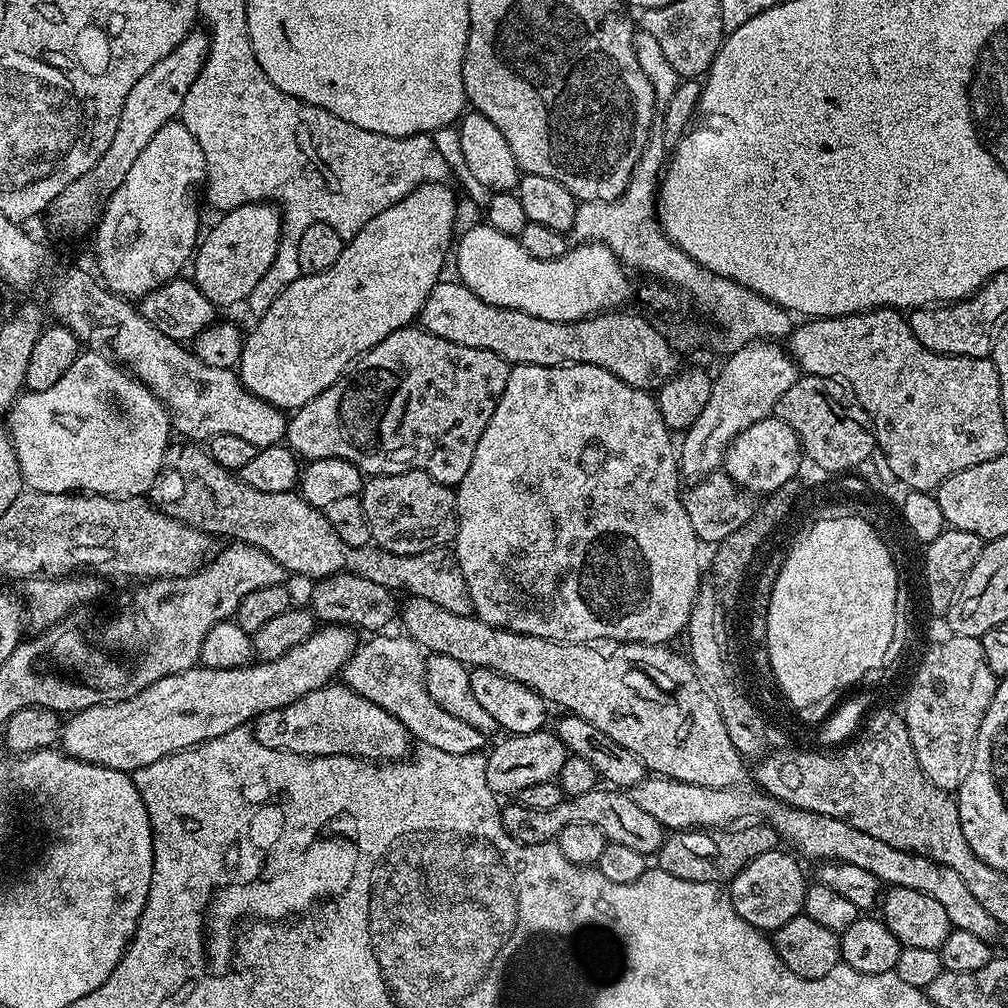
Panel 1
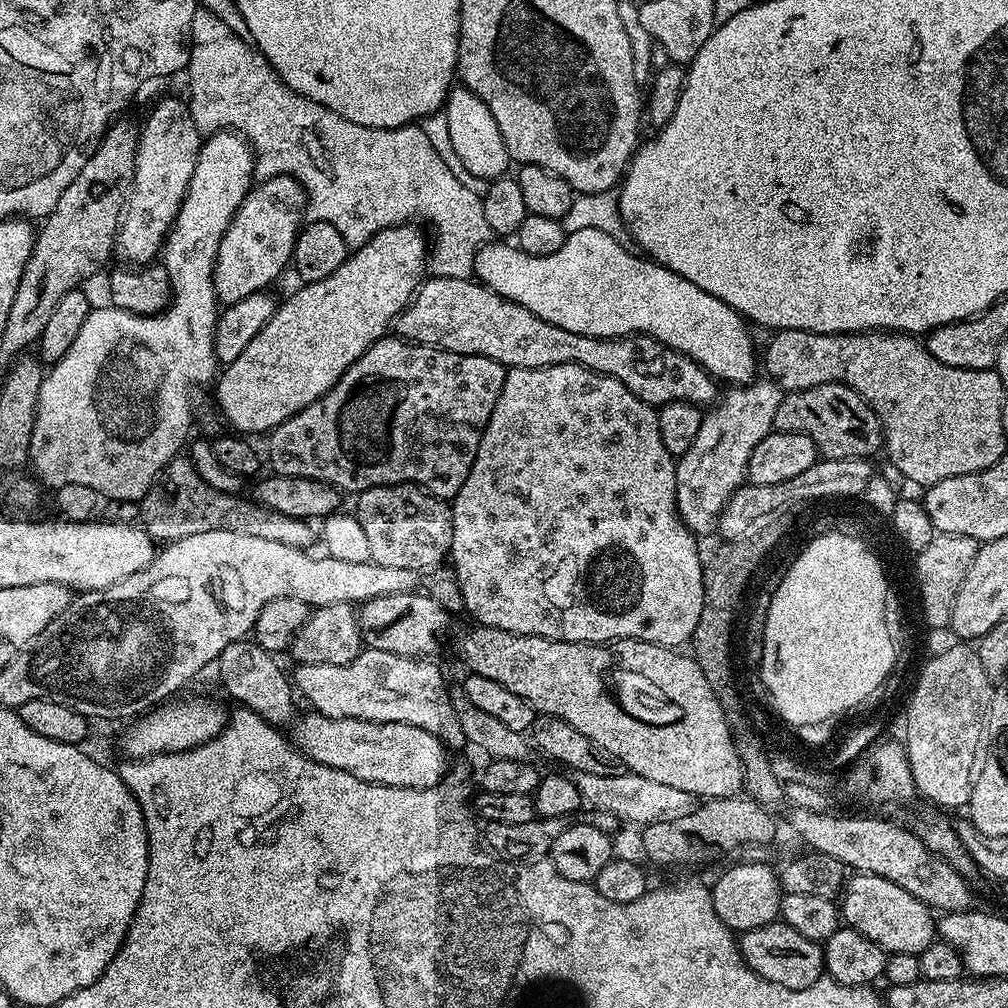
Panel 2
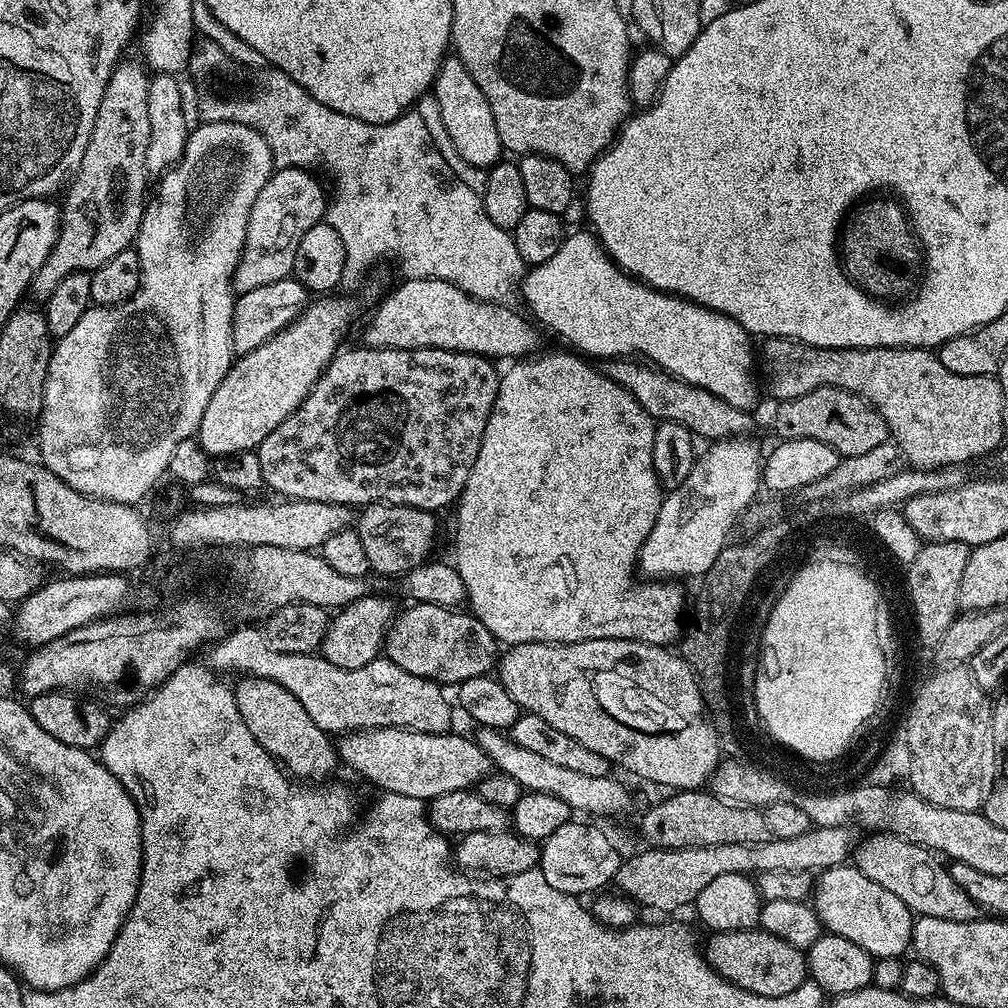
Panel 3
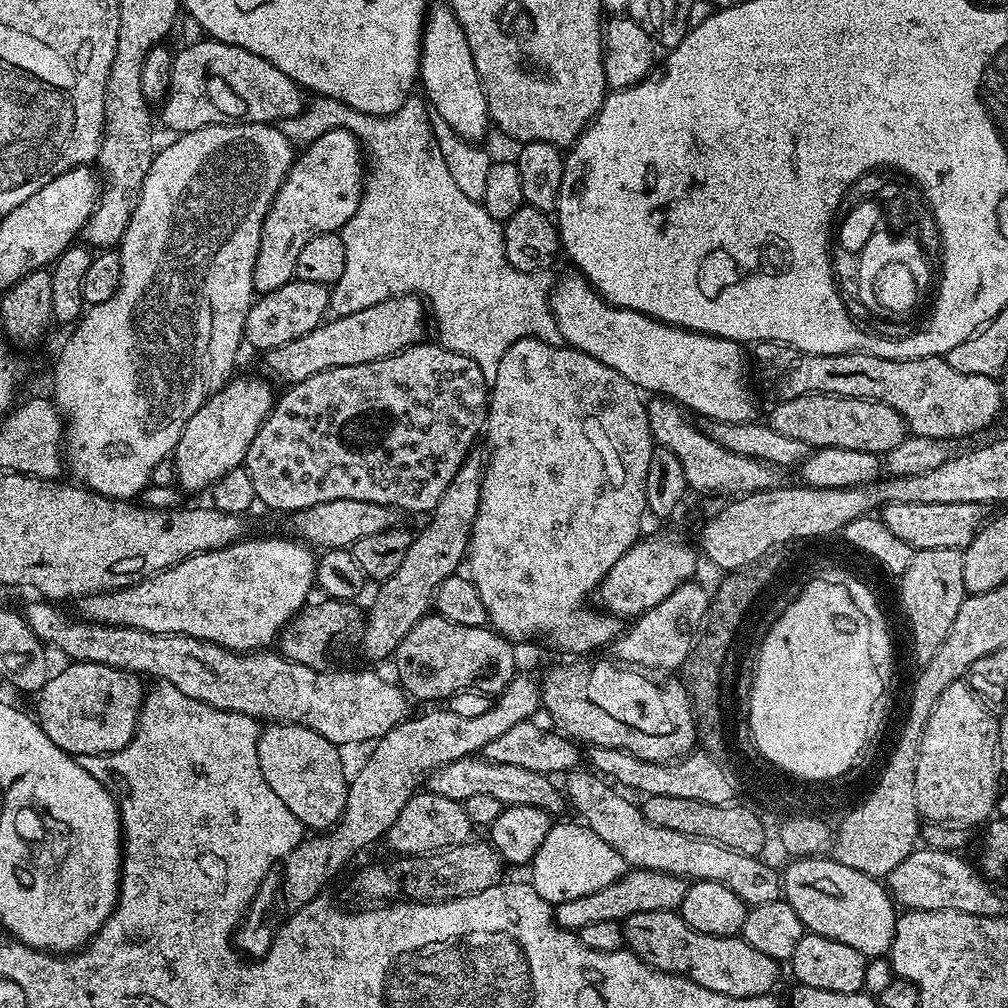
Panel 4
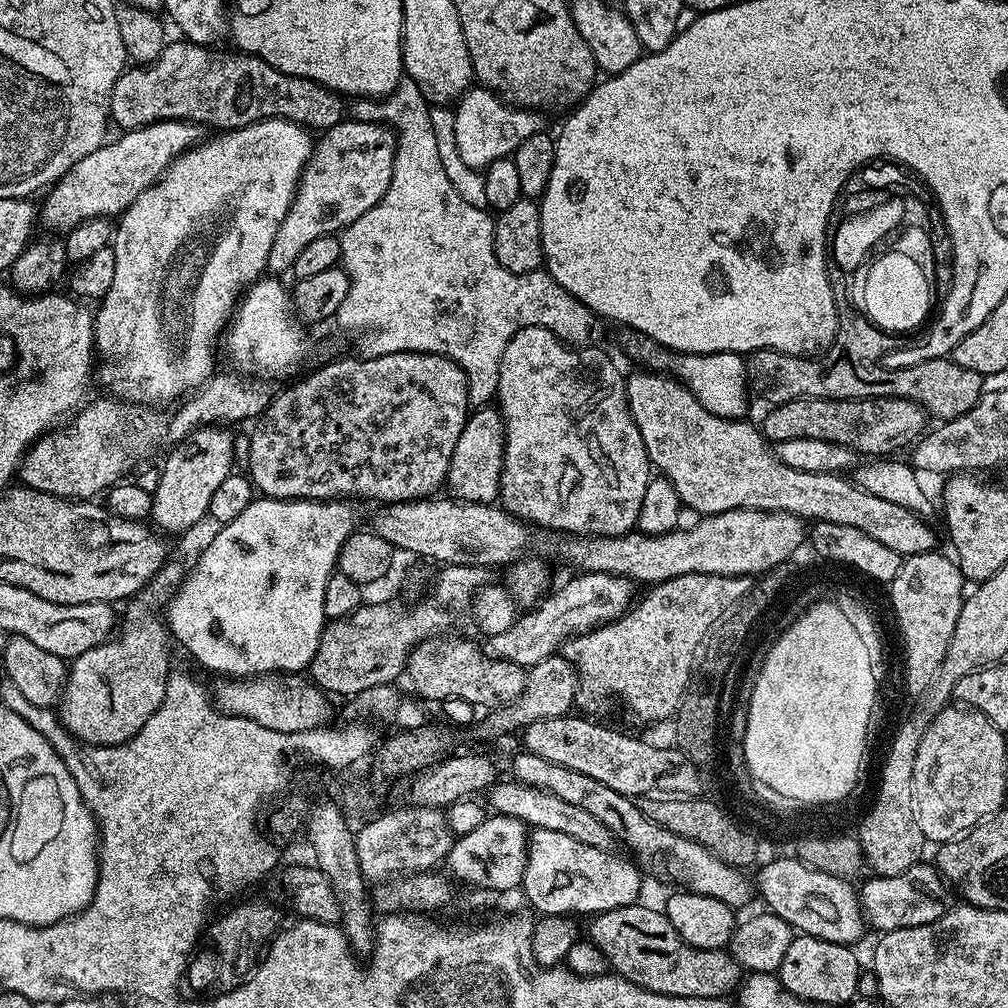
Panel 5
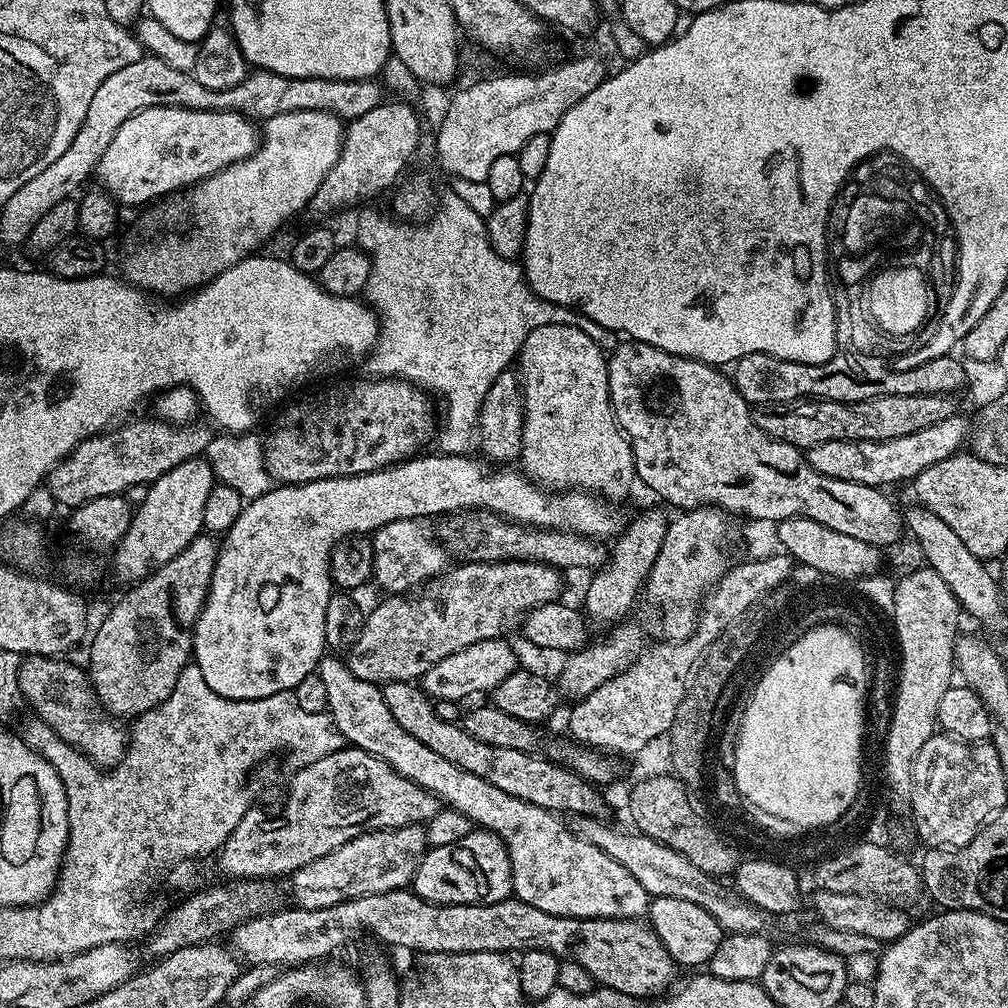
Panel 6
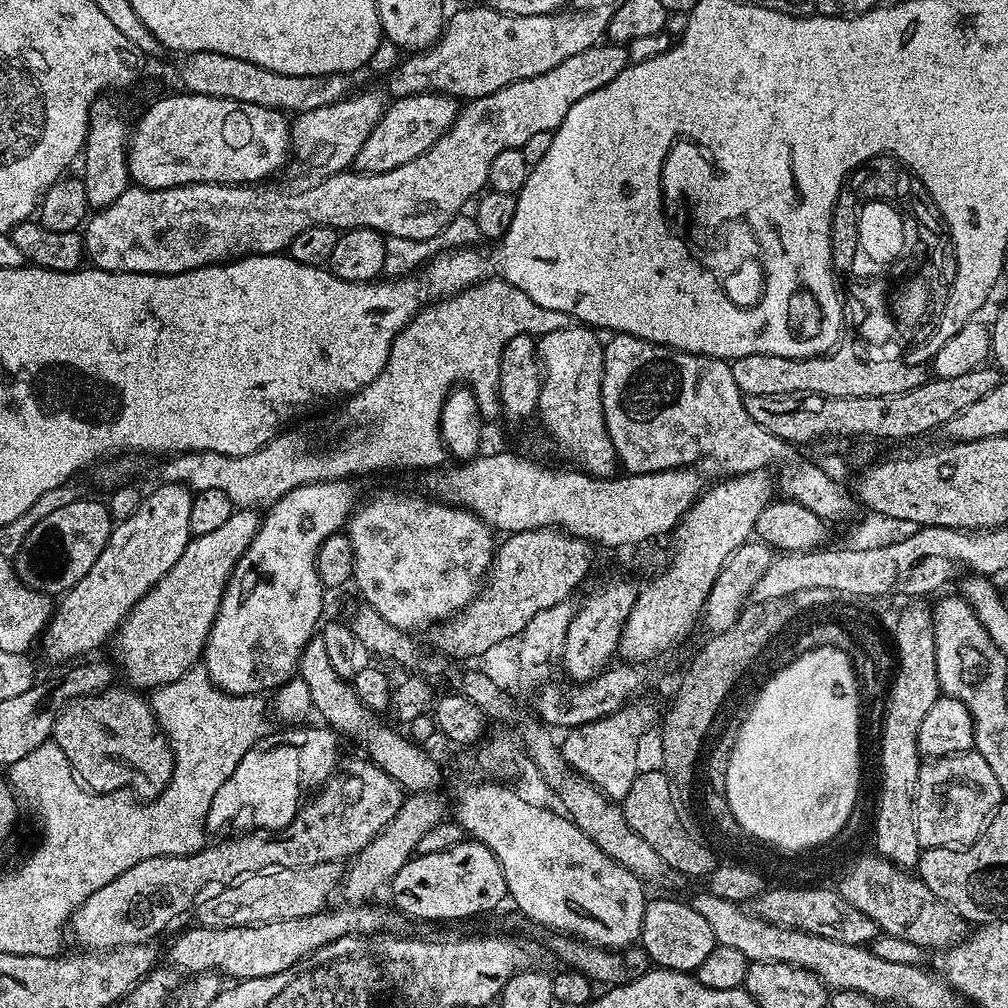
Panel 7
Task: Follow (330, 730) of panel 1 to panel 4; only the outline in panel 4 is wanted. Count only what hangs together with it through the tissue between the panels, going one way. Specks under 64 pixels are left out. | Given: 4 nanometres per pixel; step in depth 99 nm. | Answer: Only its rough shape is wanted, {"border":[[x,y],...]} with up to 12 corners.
{"border":[[462,756],[427,773],[427,791],[501,806],[566,808],[551,775]]}

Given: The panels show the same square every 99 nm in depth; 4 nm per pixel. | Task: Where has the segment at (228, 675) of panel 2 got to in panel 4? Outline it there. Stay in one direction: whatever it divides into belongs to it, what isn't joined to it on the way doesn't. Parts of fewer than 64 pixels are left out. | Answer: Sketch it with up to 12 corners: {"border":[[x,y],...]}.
{"border":[[301,724],[258,738],[266,786],[321,832],[345,810],[336,744]]}

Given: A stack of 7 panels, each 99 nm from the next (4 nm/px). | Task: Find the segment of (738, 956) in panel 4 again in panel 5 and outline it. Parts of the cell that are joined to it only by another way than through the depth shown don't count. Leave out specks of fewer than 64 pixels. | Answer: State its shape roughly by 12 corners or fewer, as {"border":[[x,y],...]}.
{"border":[[659,907],[593,915],[615,975],[654,994],[724,998],[731,951],[690,946]]}

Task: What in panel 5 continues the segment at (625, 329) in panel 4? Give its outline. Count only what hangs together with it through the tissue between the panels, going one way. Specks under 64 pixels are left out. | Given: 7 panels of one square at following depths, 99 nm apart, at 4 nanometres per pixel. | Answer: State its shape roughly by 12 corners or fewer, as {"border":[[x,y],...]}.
{"border":[[647,338],[628,352],[671,373],[710,414],[747,417],[748,375],[739,352],[673,355]]}

